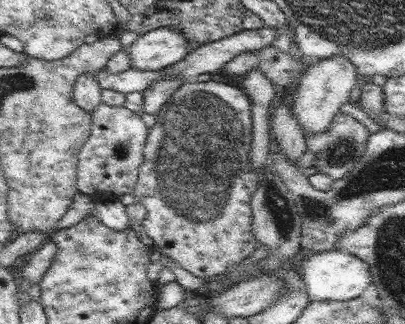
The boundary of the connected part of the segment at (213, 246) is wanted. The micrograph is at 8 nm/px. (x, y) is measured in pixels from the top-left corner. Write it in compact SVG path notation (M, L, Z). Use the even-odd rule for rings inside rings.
M196 80L184 81L181 87L173 93L173 96L163 105L163 108L155 115L156 123L149 128L147 142L144 148L144 157L141 167L139 167L139 176L133 195L146 209L147 216L143 219L142 225L149 238L153 239L161 254L168 255L181 268L185 268L199 278L209 279L217 274L226 273L231 267L239 265L242 260L251 256L259 244L252 231L252 209L250 206L251 195L257 189L261 176L259 169L253 170L249 162L249 151L253 142L253 124L251 118L252 102L247 93L241 91L238 87L228 83L209 80L206 82L197 82Z

